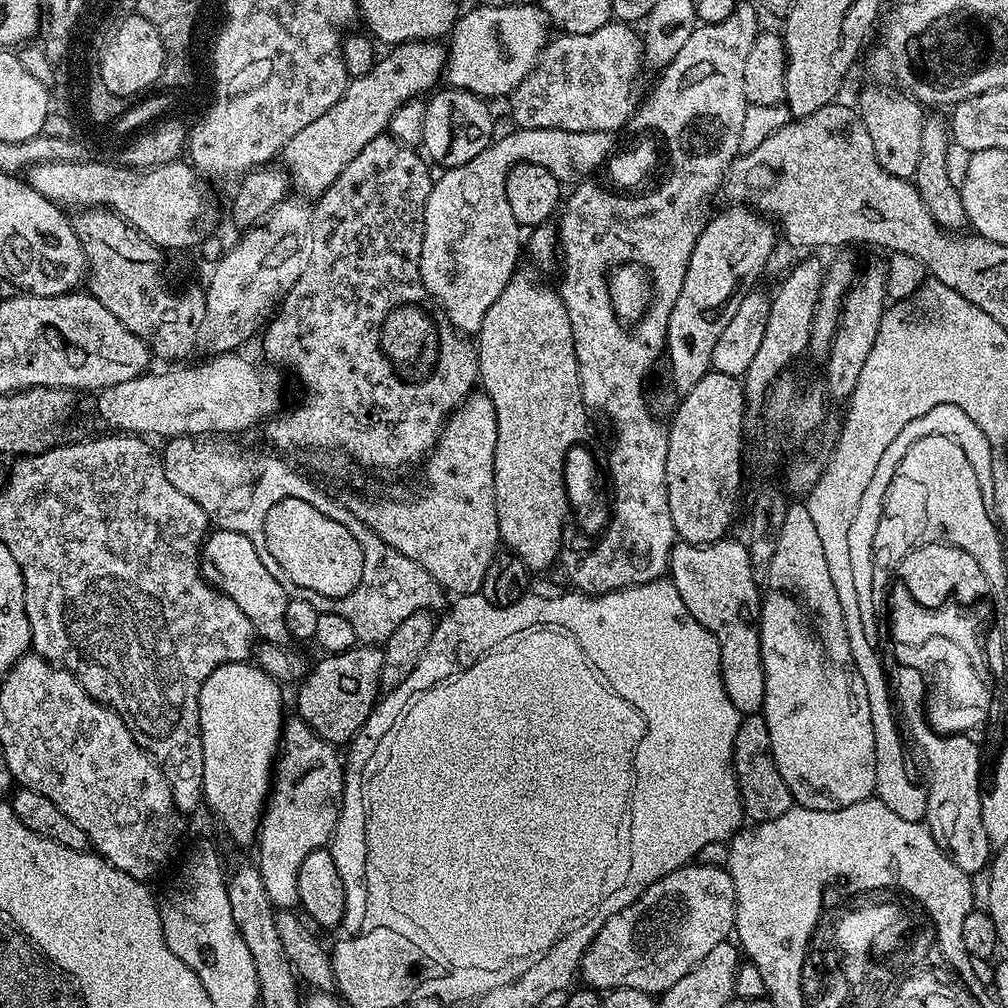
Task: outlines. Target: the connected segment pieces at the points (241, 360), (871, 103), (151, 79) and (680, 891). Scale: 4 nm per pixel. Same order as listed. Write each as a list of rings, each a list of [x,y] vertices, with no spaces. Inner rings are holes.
[[[236,352],[213,355],[213,360],[205,364],[168,366],[165,372],[149,370],[143,376],[130,378],[130,382],[118,382],[118,386],[99,389],[96,412],[105,424],[105,429],[120,434],[139,434],[145,438],[152,436],[203,436],[205,434],[228,434],[224,432],[244,432],[247,428],[263,425],[281,411],[280,376],[275,367],[259,368],[246,357]]]
[[[872,84],[861,90],[858,103],[860,121],[874,142],[874,158],[878,158],[878,166],[882,166],[886,174],[912,180],[918,170],[918,157],[922,154],[922,126],[926,108],[901,88],[888,84]]]
[[[135,14],[121,19],[115,26],[116,33],[109,38],[108,45],[104,50],[102,48],[98,56],[99,76],[112,95],[136,98],[147,93],[149,91],[147,88],[152,83],[155,85],[159,81],[164,62],[162,38],[158,38],[158,30],[154,30],[154,26],[146,22],[146,18]]]
[[[689,862],[654,882],[633,904],[614,914],[597,932],[584,952],[578,976],[597,990],[634,986],[659,994],[733,935],[736,926],[736,891],[727,867]]]

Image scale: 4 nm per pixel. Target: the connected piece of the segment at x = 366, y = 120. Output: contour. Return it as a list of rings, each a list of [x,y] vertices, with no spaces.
[[[439,39],[407,40],[385,52],[388,53],[384,57],[381,55],[368,73],[349,79],[342,98],[338,98],[322,118],[310,122],[310,126],[298,130],[298,134],[286,142],[282,164],[290,177],[291,187],[295,191],[297,188],[301,197],[319,198],[334,178],[358,158],[358,150],[362,150],[366,142],[374,142],[374,138],[389,131],[392,116],[407,100],[423,97],[423,92],[431,93],[445,75],[448,53]]]

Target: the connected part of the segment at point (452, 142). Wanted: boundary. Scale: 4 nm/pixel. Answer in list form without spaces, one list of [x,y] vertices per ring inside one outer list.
[[[451,86],[441,87],[432,98],[432,101],[427,101],[424,110],[423,151],[429,157],[444,156],[445,169],[470,162],[474,154],[482,154],[482,150],[486,150],[493,141],[494,112],[488,109],[489,101],[483,96],[474,95],[473,92],[464,92]]]

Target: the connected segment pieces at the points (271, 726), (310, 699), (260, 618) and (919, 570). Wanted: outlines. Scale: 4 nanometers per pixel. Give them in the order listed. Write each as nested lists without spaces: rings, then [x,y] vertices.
[[[233,662],[214,669],[210,678],[202,682],[202,690],[198,694],[203,803],[216,815],[216,820],[224,827],[225,834],[236,844],[252,846],[257,843],[257,832],[273,785],[273,769],[281,746],[281,729],[286,721],[284,696],[280,693],[280,688],[278,681],[255,663]]]
[[[357,646],[345,652],[325,655],[307,669],[296,692],[298,716],[326,742],[344,746],[356,737],[360,727],[370,718],[372,707],[381,695],[380,675],[384,654],[376,646]]]
[[[225,528],[213,531],[205,539],[200,553],[200,570],[209,584],[215,584],[234,602],[238,602],[238,610],[242,610],[242,614],[250,618],[261,641],[269,644],[287,645],[289,643],[286,606],[290,598],[286,590],[282,590],[278,578],[274,578],[274,574],[266,570],[262,558],[258,558],[258,550],[254,550],[254,542],[250,542],[250,538]]]
[[[934,540],[912,546],[886,570],[884,586],[902,586],[914,604],[936,604],[944,596],[960,596],[962,600],[998,600],[1000,596],[990,596],[998,590],[978,556],[968,548],[946,548],[950,544],[954,542]]]

